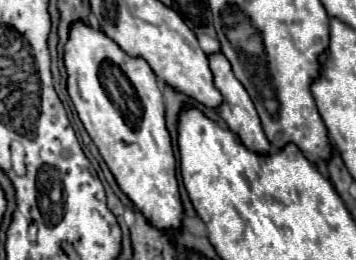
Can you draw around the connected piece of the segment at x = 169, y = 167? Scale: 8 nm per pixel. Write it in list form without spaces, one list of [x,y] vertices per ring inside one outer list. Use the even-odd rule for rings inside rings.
[[[83,21],[71,25],[69,39],[63,47],[63,61],[69,97],[121,191],[151,225],[159,229],[179,227],[183,205],[179,199],[171,137],[163,119],[165,105],[147,61],[123,53],[111,37]]]

